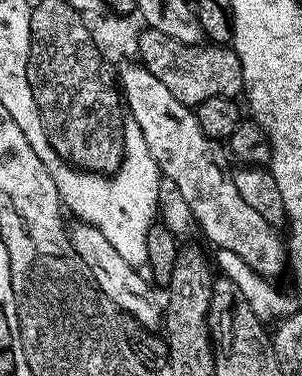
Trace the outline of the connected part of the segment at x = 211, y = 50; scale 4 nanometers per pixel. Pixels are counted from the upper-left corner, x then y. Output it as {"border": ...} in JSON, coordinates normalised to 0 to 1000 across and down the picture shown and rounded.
{"border":[[[483,72],[460,104],[457,144],[464,170],[500,189],[500,199],[513,199],[526,221],[546,223],[553,242],[566,242],[566,253],[579,253],[593,274],[629,285],[702,258],[795,261],[811,234],[805,178],[791,168],[791,146],[768,125],[702,114],[593,114],[540,93],[540,82]]]}

